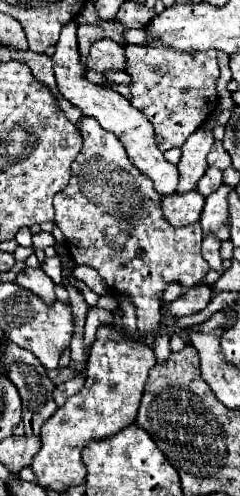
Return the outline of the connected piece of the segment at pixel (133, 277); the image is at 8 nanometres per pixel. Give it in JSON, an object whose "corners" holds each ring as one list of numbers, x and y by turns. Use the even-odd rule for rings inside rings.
{"corners":[[83,115,83,117,79,119,79,131,81,131,81,135,83,135,83,147,81,147,79,155,75,157,75,161,73,161,73,165,71,165,71,173,73,173,73,175,71,175,71,179,69,179,69,185,67,185,61,193,57,193,57,195,55,195,55,201,53,201,53,203,55,203,55,225,63,231,65,239,67,239,67,249,69,249,73,261,75,261,77,265,89,265,89,267,93,267,95,271,99,271,101,279,103,279,103,281,107,283,107,287,111,287,115,293,127,293,127,295,133,299,135,309,137,309,137,327,139,327,139,333,141,333,141,335,155,335,157,329,159,329,159,321,161,321,159,307,161,307,163,285,165,285,167,281,179,281,179,283,183,283,185,287,193,287,193,285,201,283,203,275,209,271,207,261,203,261,203,257,201,257,201,253,199,253,199,245,201,245,201,239,203,239,201,226,198,222,180,227,179,229,167,225,167,221,163,221,163,217,161,217,161,209,159,209,161,197,159,197,159,193,155,193,153,181,151,181,149,177,145,177,145,175,127,159,127,151,123,149,121,141,119,141,113,133,103,131,103,127,101,127,95,119,91,119,91,117,87,117,87,115]]}

